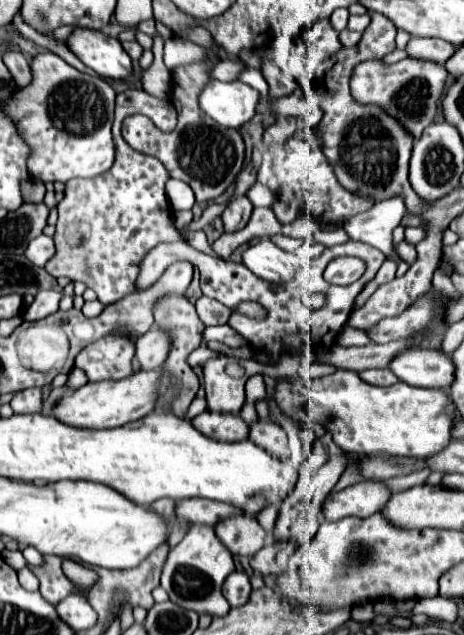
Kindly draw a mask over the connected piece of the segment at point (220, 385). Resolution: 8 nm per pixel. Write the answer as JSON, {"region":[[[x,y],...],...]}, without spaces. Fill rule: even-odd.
{"region":[[[219,357],[203,365],[203,385],[207,393],[209,411],[239,413],[245,403],[245,381],[251,375],[279,377],[279,365],[261,365],[251,359]]]}

